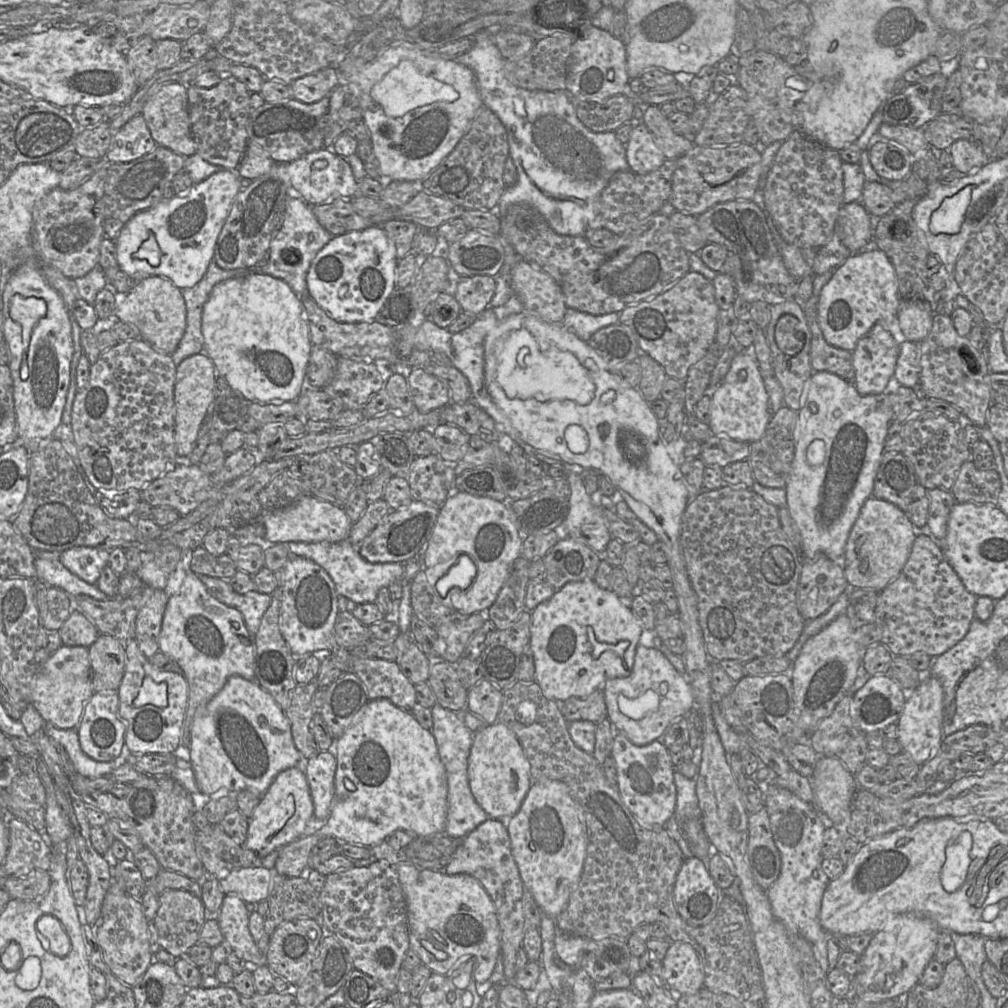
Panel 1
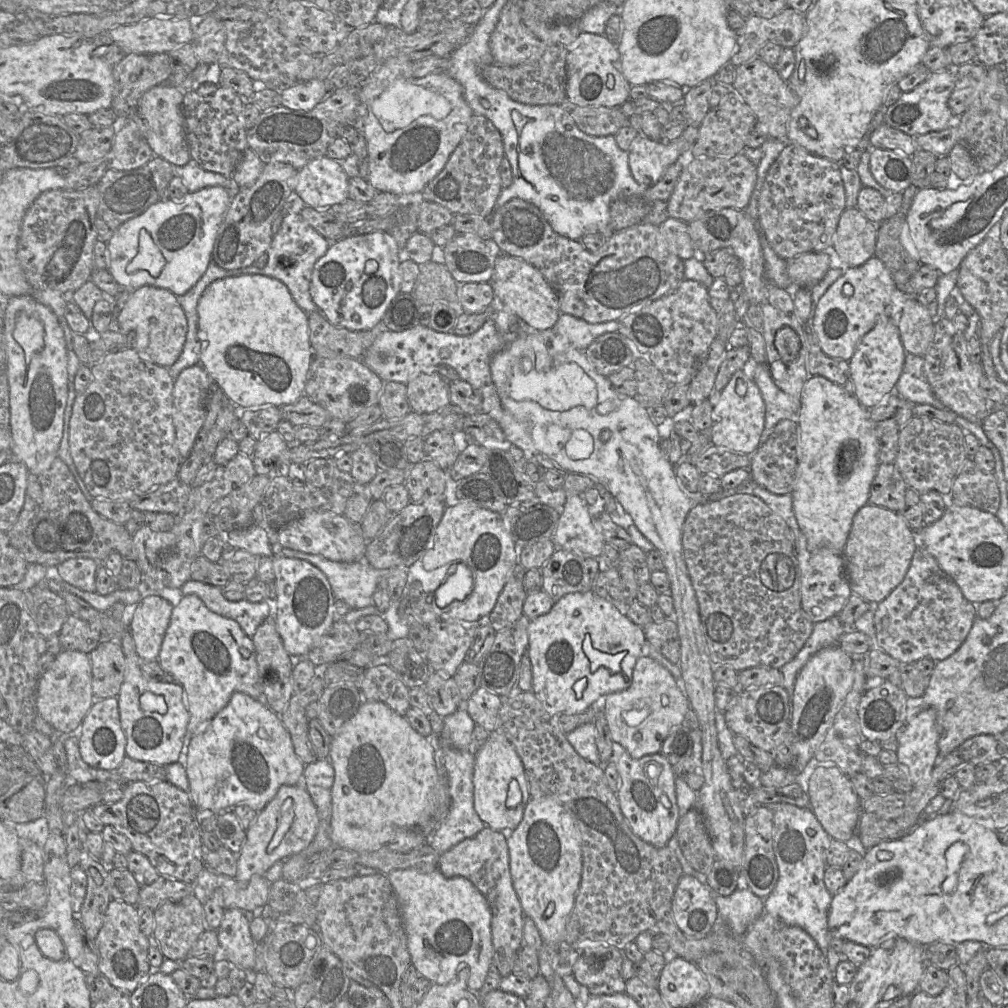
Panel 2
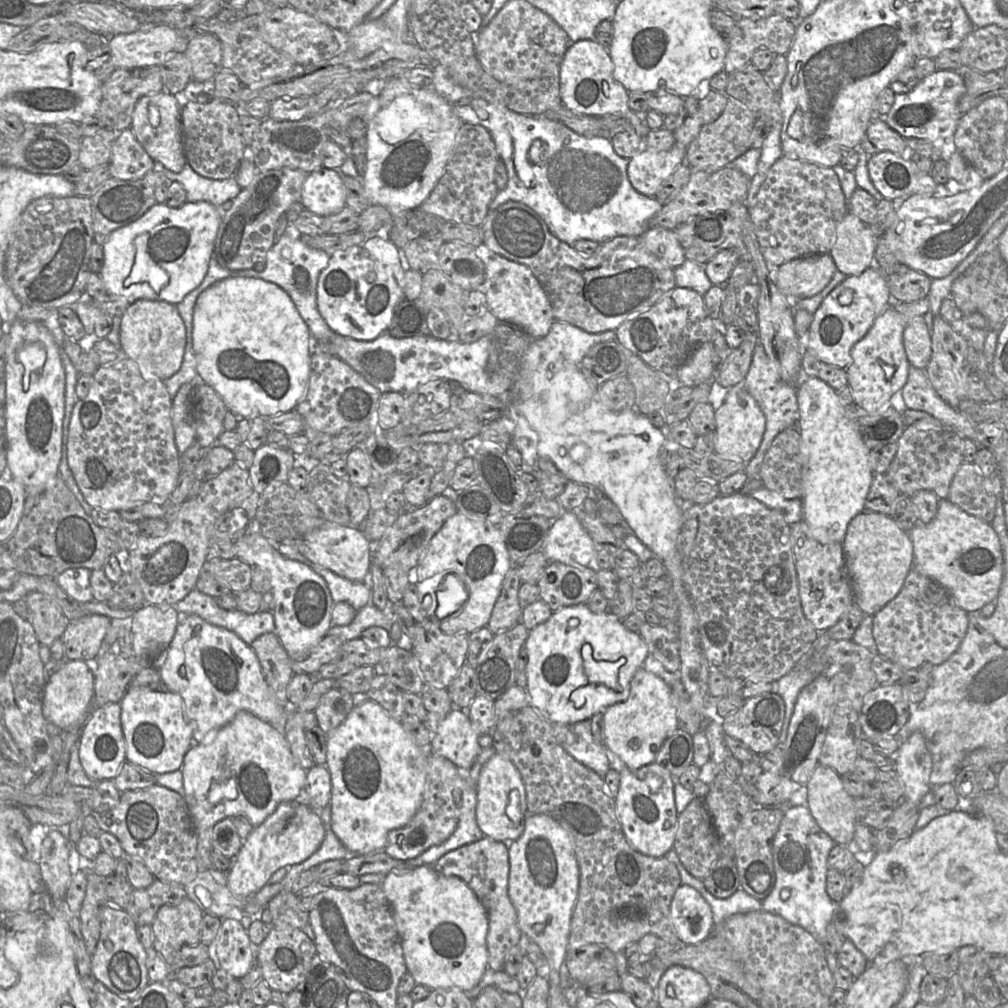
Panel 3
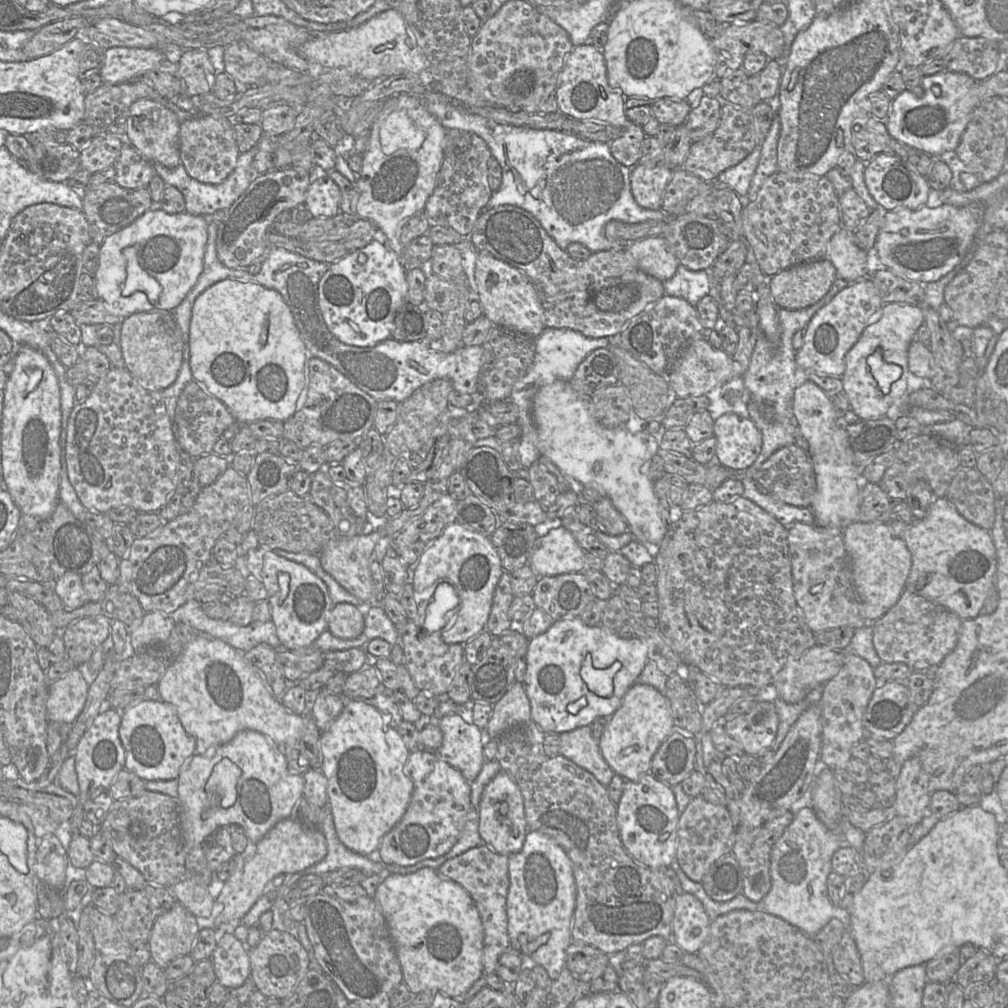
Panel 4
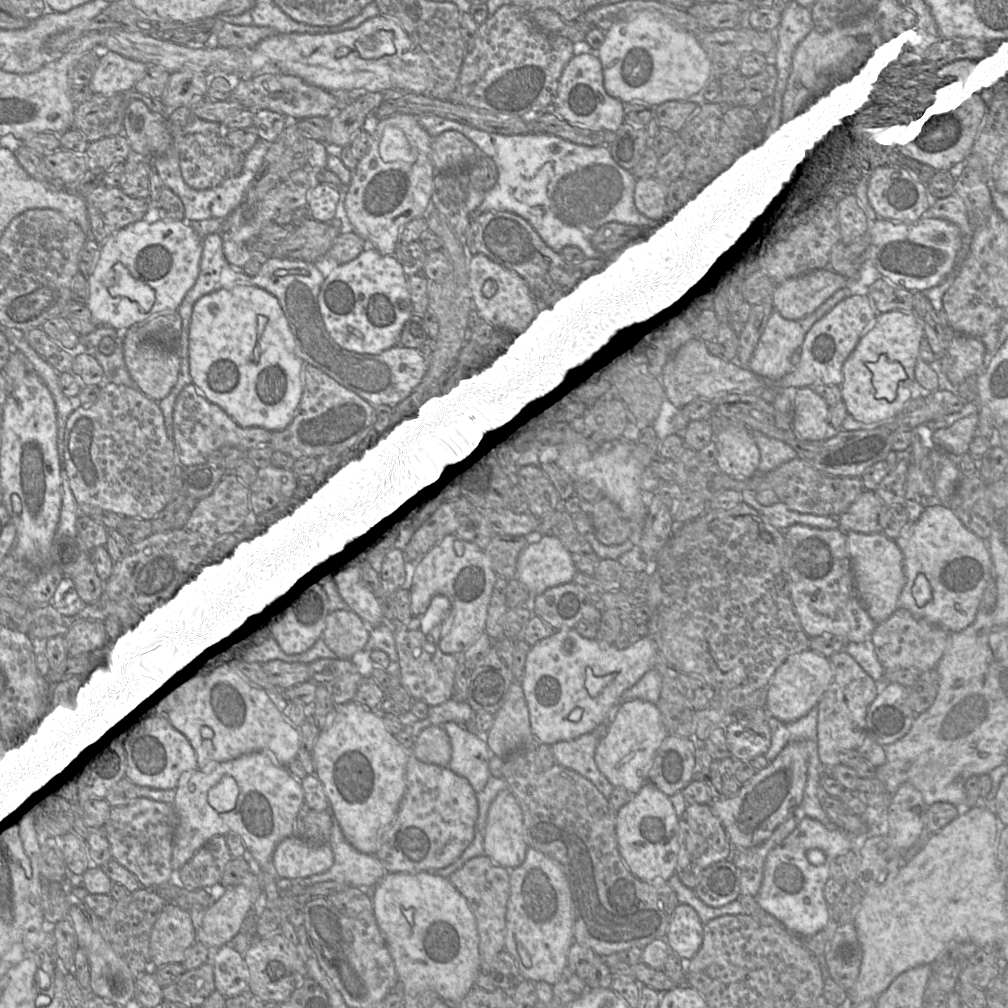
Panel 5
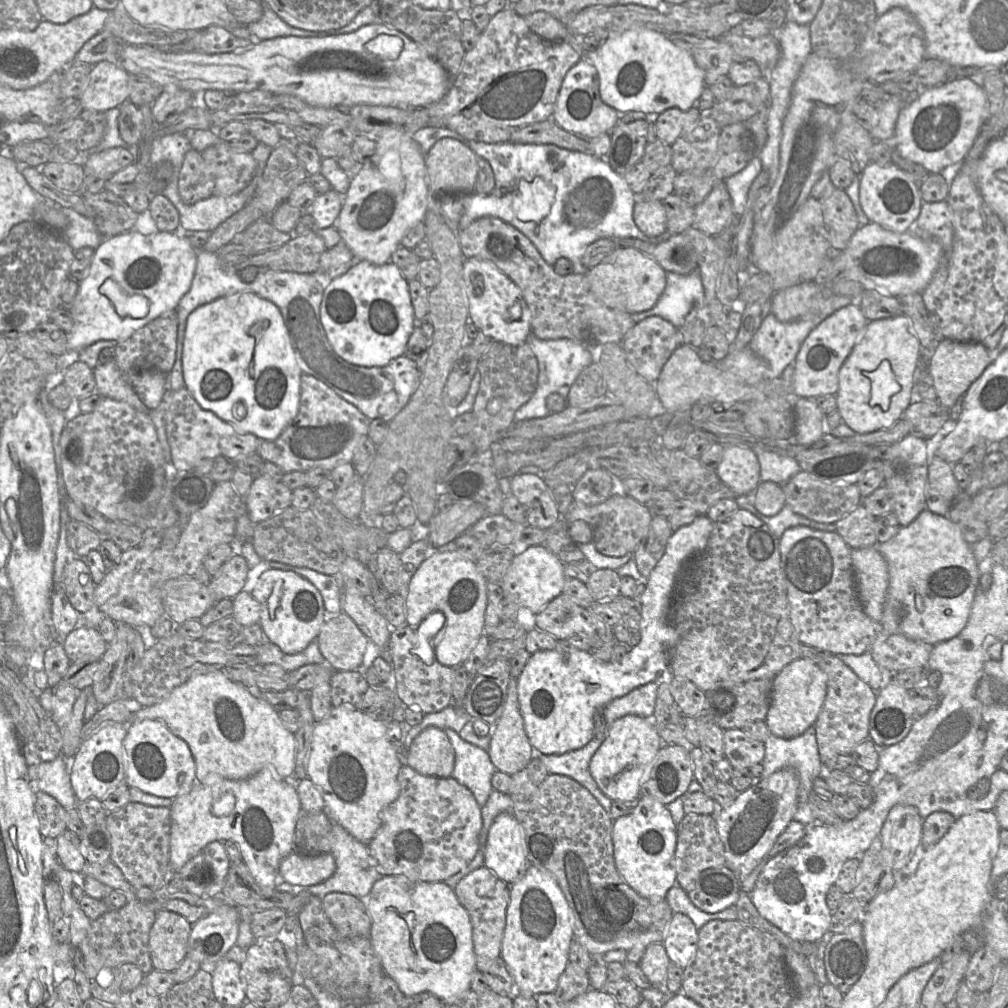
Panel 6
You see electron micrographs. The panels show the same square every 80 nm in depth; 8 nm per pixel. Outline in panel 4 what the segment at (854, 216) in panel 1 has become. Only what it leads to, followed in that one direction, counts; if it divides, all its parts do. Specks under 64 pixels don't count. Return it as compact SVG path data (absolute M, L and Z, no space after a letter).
M840 228L831 239L826 254L838 272L847 281L868 275L868 252L855 242L855 232Z

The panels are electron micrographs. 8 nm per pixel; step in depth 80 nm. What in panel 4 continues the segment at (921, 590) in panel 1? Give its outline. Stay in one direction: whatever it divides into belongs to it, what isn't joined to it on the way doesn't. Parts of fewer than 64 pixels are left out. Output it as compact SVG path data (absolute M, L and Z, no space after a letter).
M904 589L900 598L872 624L873 645L886 663L903 663L913 671L939 665L957 645L963 620L953 612Z

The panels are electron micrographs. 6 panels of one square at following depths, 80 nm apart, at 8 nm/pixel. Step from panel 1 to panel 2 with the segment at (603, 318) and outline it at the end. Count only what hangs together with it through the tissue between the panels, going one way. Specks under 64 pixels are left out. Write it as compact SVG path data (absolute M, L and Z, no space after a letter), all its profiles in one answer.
M560 314L553 327L556 334L566 338L571 347L585 351L598 336L618 330L617 320L590 324L569 314Z

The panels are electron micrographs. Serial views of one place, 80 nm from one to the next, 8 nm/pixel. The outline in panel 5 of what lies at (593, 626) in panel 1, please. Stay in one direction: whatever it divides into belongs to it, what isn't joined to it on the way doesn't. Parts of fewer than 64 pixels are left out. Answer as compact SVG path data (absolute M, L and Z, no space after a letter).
M575 628L555 631L530 647L521 683L531 732L543 744L591 733L618 708L623 692L655 666L657 643L650 635L625 649L582 637Z

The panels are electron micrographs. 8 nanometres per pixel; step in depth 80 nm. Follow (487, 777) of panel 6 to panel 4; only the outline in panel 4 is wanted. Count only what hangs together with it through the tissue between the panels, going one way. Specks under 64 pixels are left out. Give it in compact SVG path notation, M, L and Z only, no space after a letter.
M458 714L446 715L437 724L442 731L443 741L436 755L471 783L486 761L483 753L486 730L481 730L474 723L466 723Z

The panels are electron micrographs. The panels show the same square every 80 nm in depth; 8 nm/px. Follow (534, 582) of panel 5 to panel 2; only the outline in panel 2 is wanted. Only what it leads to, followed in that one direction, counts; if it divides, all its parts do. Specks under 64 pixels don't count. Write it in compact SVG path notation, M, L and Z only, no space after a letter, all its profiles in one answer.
M585 494L568 496L552 537L557 548L598 558L605 545L589 514Z

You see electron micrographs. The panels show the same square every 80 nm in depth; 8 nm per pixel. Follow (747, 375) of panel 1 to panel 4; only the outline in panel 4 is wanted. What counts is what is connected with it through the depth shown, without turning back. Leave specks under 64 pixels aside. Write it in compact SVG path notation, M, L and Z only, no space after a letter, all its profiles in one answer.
M727 413L714 423L716 457L728 469L745 471L759 456L762 433L750 418Z

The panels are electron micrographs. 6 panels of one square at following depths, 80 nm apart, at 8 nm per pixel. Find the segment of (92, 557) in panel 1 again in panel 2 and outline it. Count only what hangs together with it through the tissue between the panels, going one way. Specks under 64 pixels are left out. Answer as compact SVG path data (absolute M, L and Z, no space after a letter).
M70 558L57 567L49 567L45 578L63 581L87 592L95 592L96 570L100 563L92 558Z

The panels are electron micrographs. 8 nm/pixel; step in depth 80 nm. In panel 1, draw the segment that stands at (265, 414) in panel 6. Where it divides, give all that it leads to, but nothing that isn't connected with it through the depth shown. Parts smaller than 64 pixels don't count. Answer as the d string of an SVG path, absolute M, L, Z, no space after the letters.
M259 272L233 276L229 279L217 283L213 287L209 298L203 306L201 331L204 338L203 352L212 360L216 367L216 370L225 378L229 386L235 392L240 392L248 401L294 401L299 397L301 392L307 388L306 368L309 362L312 347L309 324L306 318L306 312L301 297L297 295L284 280Z

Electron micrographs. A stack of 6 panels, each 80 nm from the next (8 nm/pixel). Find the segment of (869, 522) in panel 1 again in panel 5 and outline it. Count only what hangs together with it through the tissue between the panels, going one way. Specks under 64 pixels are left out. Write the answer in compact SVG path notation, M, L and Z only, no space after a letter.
M845 533L856 590L872 620L876 624L881 623L898 608L900 593L905 584L902 552L896 542L883 533Z

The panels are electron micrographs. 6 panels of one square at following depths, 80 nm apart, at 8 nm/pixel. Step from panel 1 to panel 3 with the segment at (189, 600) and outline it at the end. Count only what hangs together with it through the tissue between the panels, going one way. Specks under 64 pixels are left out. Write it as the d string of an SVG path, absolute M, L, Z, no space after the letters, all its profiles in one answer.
M178 614L178 625L170 645L163 654L154 658L151 664L159 669L161 681L165 683L168 691L182 697L185 716L191 723L193 738L198 744L212 742L216 732L228 724L239 711L250 712L284 734L290 707L285 708L277 702L252 647L235 633L212 625L194 614Z

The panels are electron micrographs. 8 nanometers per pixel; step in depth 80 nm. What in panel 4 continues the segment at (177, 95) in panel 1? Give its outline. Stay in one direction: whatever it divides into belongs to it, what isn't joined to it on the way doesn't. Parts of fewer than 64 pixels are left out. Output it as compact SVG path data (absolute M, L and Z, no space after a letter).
M150 98L138 99L129 108L124 138L148 161L174 168L181 163L178 140L182 116L179 114L180 109L173 101L166 106Z

